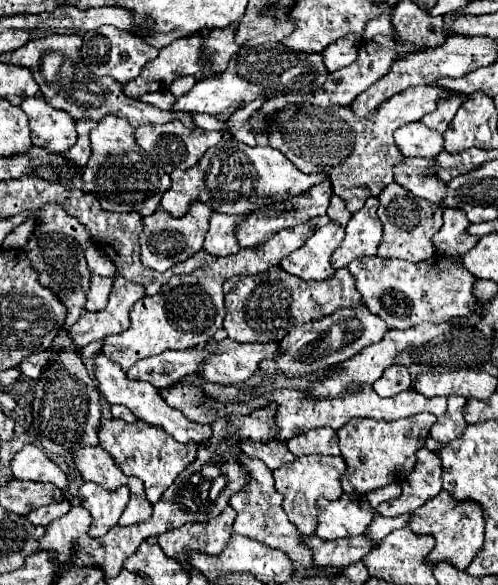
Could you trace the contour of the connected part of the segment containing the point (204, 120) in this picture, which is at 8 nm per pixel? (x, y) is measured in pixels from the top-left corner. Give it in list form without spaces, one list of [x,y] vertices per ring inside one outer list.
[[[192,114],[192,118],[194,118],[194,124],[198,126],[198,128],[204,128],[204,130],[224,130],[224,122],[220,122],[220,120],[216,120],[214,116],[208,116],[208,114]]]

